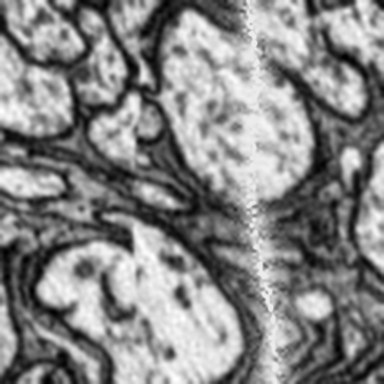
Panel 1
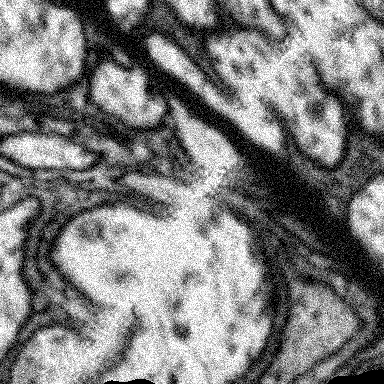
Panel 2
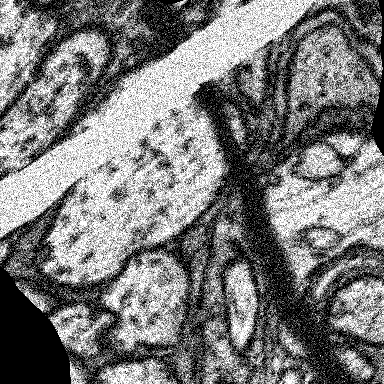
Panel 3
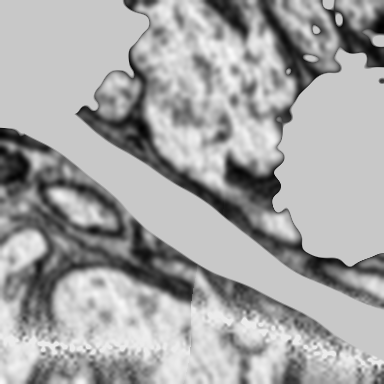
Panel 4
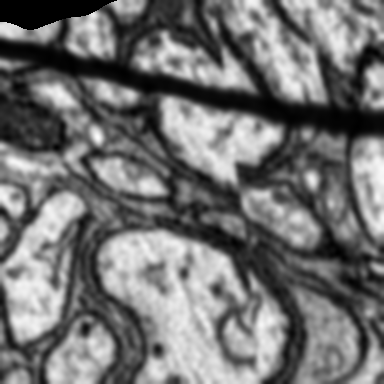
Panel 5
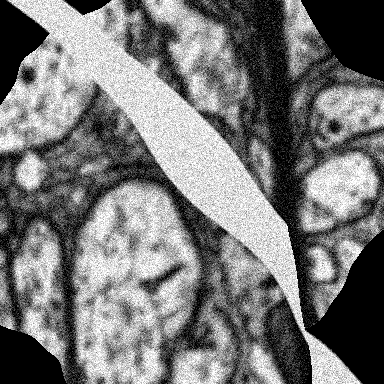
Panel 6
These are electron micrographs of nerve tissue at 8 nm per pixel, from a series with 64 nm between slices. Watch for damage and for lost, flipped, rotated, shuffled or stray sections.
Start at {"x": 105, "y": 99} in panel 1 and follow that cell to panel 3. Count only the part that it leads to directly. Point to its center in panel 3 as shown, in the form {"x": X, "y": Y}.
{"x": 74, "y": 327}

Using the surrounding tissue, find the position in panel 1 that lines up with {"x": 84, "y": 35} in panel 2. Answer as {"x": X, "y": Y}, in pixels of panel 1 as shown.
{"x": 70, "y": 84}

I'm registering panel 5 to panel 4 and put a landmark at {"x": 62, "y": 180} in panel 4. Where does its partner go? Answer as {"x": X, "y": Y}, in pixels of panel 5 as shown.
{"x": 93, "y": 146}

